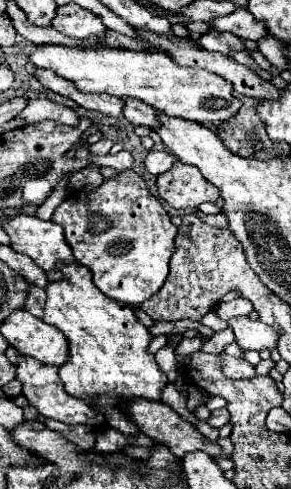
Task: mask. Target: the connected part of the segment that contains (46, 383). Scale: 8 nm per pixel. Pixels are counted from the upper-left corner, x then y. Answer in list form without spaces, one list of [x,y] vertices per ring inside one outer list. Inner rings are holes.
[[[21,357],[21,361],[17,363],[17,379],[23,383],[23,395],[27,397],[27,401],[39,409],[39,413],[47,419],[57,419],[69,425],[91,425],[91,427],[105,427],[105,417],[101,413],[97,413],[93,407],[85,405],[81,399],[69,395],[63,387],[61,387],[61,379],[57,379],[57,371],[59,367],[51,367],[51,365],[43,365],[37,359],[31,357]]]

